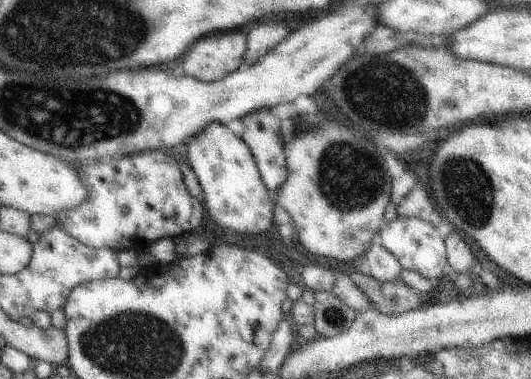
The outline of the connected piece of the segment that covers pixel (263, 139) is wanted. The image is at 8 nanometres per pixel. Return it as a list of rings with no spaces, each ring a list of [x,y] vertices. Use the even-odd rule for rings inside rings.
[[[257,109],[240,120],[245,125],[242,141],[255,157],[263,184],[268,191],[279,191],[289,175],[281,145],[284,122],[275,117],[271,109]]]

